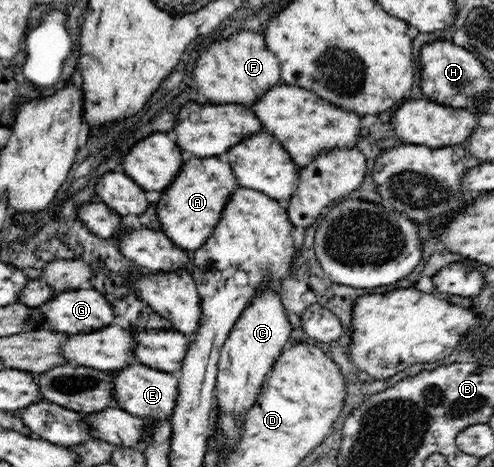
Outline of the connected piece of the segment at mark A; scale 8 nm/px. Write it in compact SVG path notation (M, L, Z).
M187 156L185 163L172 181L172 184L161 193L161 198L157 203L156 212L160 219L159 229L176 245L191 254L208 241L215 226L220 222L225 206L232 198L232 195L239 188L236 175L231 164L223 157L213 156L210 158L195 158Z

